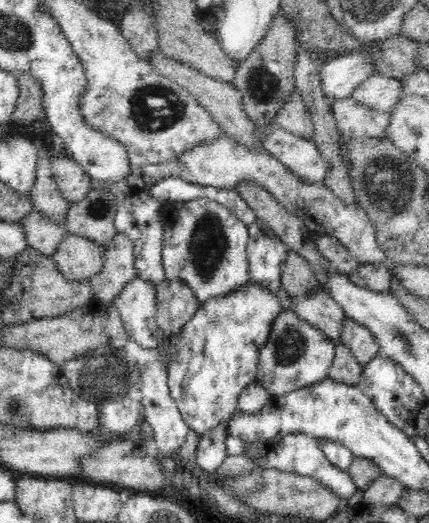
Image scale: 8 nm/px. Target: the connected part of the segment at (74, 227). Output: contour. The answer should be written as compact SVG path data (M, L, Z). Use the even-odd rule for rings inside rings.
M92 189L83 200L70 202L65 225L69 234L85 237L105 246L118 233L114 225L115 214L115 195L105 190Z

